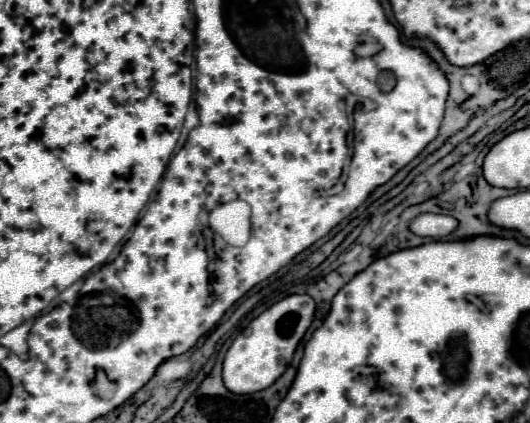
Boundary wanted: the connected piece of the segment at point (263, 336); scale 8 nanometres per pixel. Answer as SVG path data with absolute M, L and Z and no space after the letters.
M291 294L259 314L231 344L223 360L223 382L233 394L259 392L269 388L287 368L297 344L307 332L315 302L307 294Z

